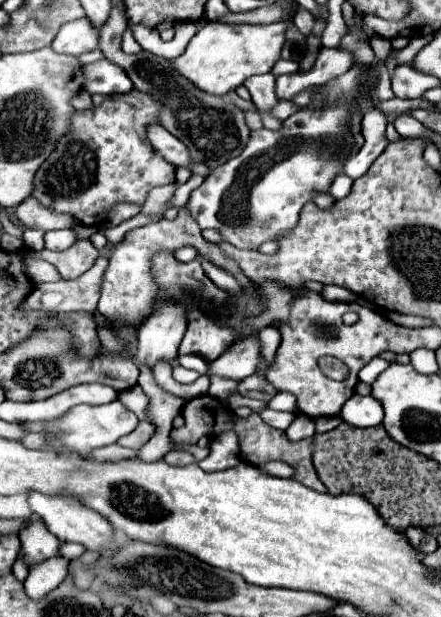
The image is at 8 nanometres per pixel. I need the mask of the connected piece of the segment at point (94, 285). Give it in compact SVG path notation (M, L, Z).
M98 257L96 263L76 279L60 279L56 283L36 283L24 301L24 309L44 313L70 313L70 311L96 311L100 297L100 279L108 261Z

